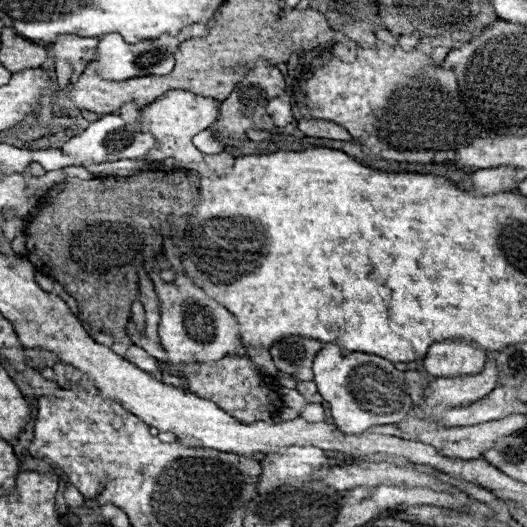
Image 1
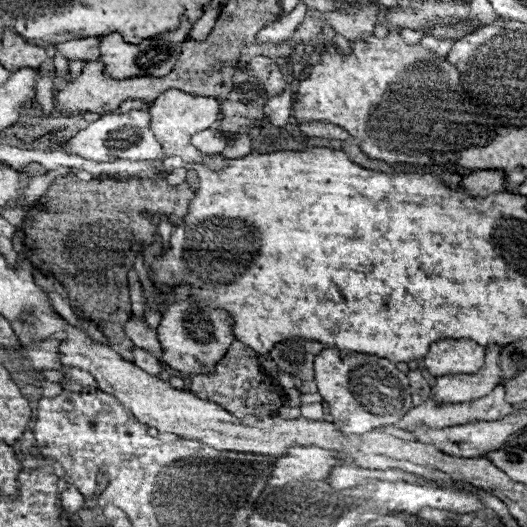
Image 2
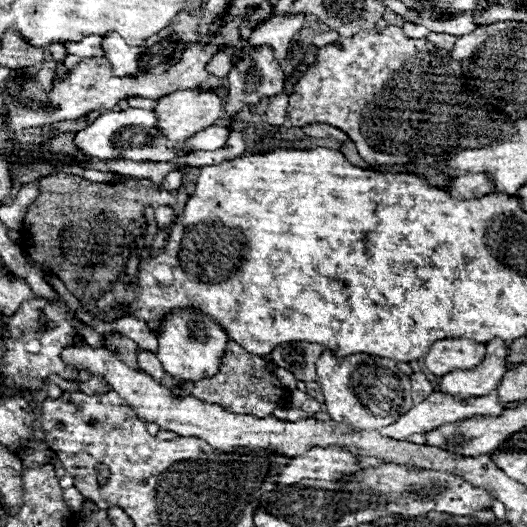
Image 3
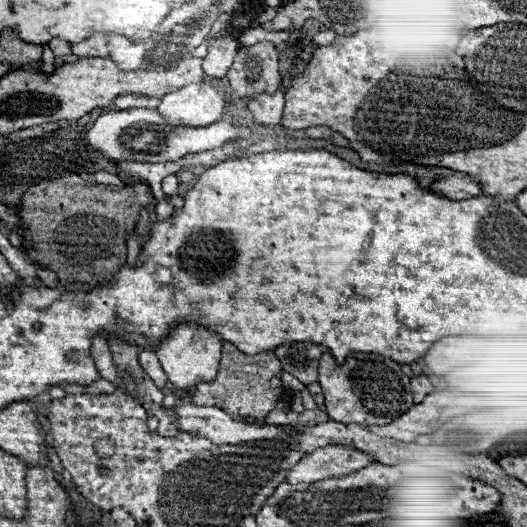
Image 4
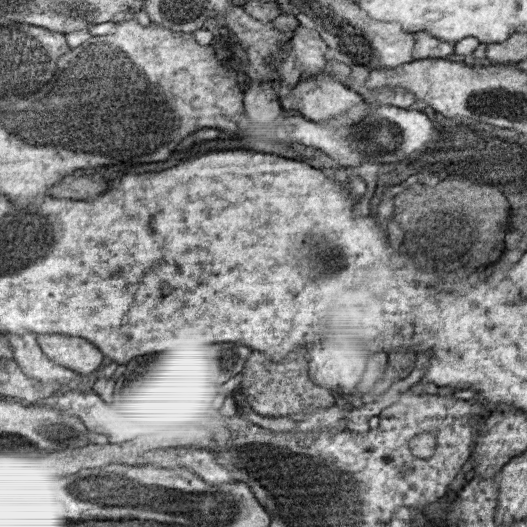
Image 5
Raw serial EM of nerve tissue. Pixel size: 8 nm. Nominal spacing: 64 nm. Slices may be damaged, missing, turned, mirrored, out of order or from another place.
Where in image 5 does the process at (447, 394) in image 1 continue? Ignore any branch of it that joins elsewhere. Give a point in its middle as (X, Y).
(25, 352)

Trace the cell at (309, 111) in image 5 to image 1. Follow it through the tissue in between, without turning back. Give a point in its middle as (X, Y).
(173, 121)

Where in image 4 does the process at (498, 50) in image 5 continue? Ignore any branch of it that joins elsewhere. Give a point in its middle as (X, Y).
(11, 51)

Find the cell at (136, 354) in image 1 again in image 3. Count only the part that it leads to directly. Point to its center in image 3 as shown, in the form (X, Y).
(148, 362)

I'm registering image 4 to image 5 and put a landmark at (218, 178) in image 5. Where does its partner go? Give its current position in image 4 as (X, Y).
(308, 178)

